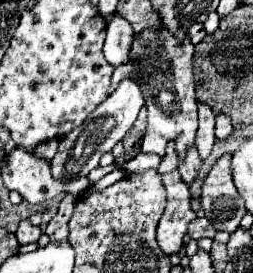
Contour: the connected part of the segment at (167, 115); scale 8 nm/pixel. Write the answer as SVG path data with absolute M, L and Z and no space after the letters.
M167 29L159 31L143 31L143 35L135 35L133 43L133 61L127 65L119 65L113 71L109 93L125 79L135 75L145 93L145 105L149 111L147 117L147 133L141 141L143 153L165 155L165 147L169 141L177 143L179 159L185 157L185 151L193 147L195 131L197 131L197 99L195 99L195 79L193 79L193 45L189 37L179 43Z

